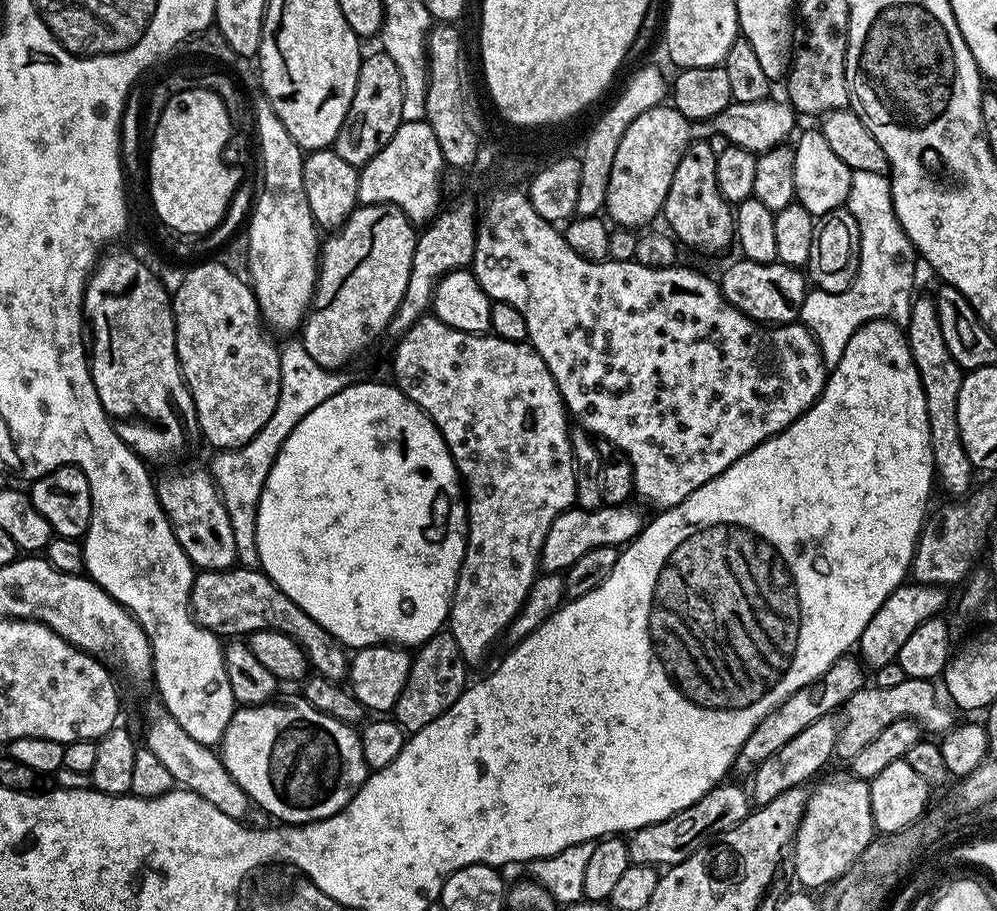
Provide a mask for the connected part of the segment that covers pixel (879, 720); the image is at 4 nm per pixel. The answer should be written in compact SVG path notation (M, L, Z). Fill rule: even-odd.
M905 678L902 682L898 682L898 686L886 686L885 688L865 686L860 688L858 694L851 696L847 702L846 713L848 712L848 717L845 718L844 724L842 720L839 725L836 734L835 755L841 756L844 762L851 762L854 754L858 754L858 750L862 750L868 743L874 742L874 738L878 738L878 734L882 734L882 730L886 730L886 726L890 726L890 722L898 722L899 720L918 721L921 729L928 734L947 732L954 723L953 709L944 700L945 705L936 697L936 692L932 687L934 684L931 680Z

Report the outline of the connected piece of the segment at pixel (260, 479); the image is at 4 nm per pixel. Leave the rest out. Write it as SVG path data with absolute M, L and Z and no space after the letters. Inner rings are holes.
M288 338L280 348L280 389L278 402L274 406L274 414L266 418L266 426L250 438L241 448L225 448L213 451L210 471L216 489L220 492L222 502L226 506L226 514L230 514L230 527L234 529L234 550L236 559L243 567L260 568L258 554L258 506L262 498L262 490L266 486L266 478L274 466L274 458L278 458L278 450L290 438L294 426L314 410L314 406L322 406L326 398L338 394L346 386L344 372L329 370L318 366L310 354L306 354L303 343L299 339Z

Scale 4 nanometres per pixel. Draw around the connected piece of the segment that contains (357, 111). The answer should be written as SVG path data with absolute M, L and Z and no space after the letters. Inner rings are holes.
M375 50L363 57L358 70L358 82L354 86L354 98L350 102L350 110L346 110L346 118L342 122L342 130L338 130L338 138L334 150L338 158L350 162L356 169L363 168L390 138L394 138L394 130L404 123L402 118L402 74L398 74L398 66L394 66L390 54Z

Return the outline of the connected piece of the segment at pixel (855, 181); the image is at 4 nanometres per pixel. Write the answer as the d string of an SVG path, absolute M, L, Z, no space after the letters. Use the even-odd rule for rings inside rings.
M852 171L850 194L845 207L859 226L859 266L854 282L844 291L830 292L817 288L809 289L804 296L799 321L807 326L819 343L825 367L833 368L844 357L846 344L853 335L868 321L888 320L900 327L907 327L914 299L914 276L918 254L910 242L893 210L891 181L883 173Z

